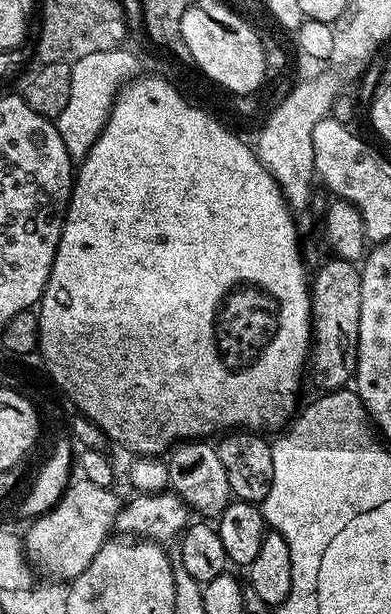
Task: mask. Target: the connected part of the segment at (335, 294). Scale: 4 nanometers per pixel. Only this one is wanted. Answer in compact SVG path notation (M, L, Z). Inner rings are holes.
M329 259L312 276L310 284L313 332L309 369L310 375L313 371L311 381L318 389L332 391L344 388L356 374L362 277L354 262Z

